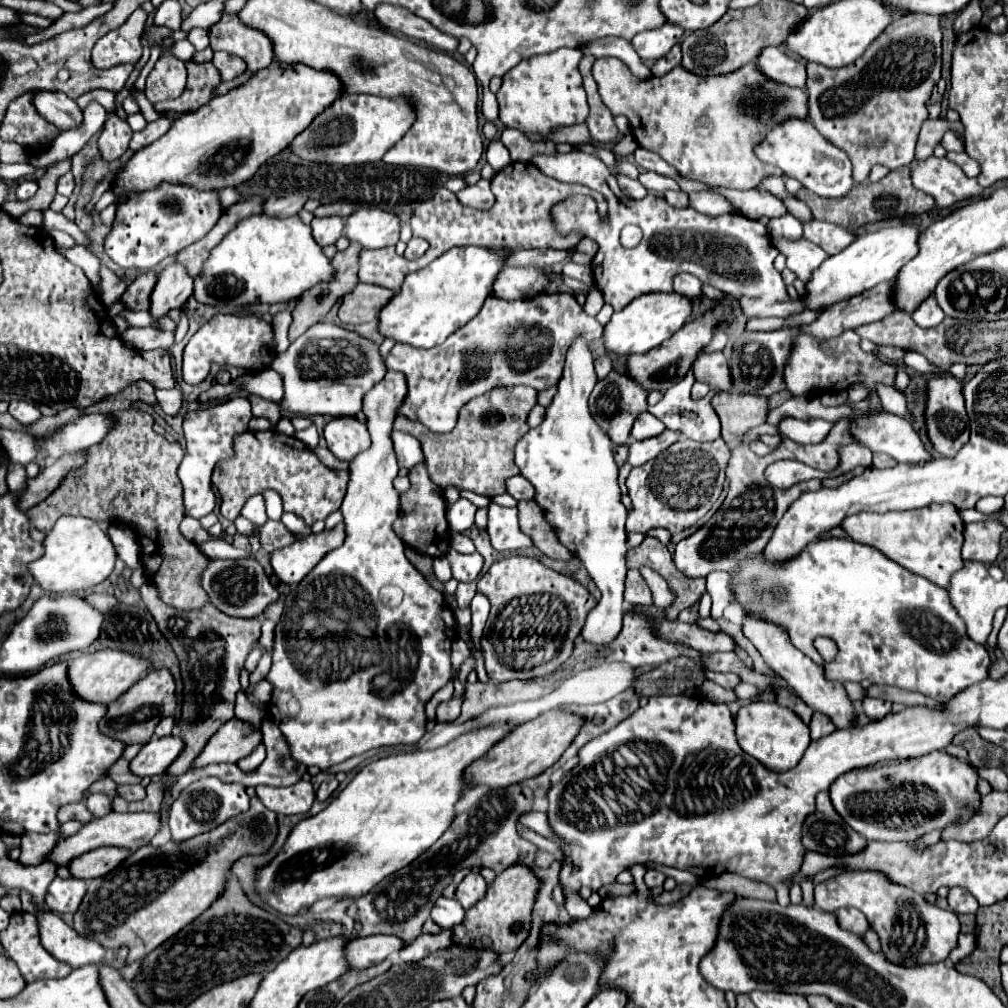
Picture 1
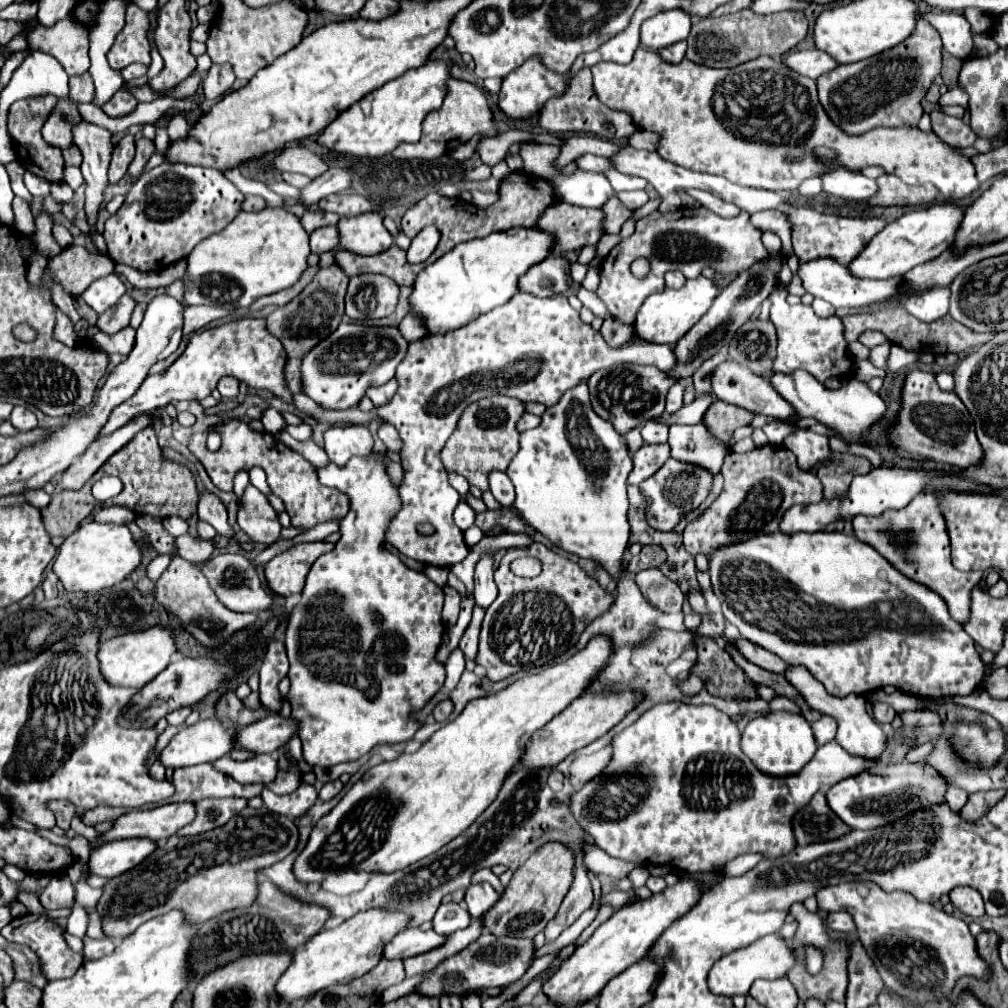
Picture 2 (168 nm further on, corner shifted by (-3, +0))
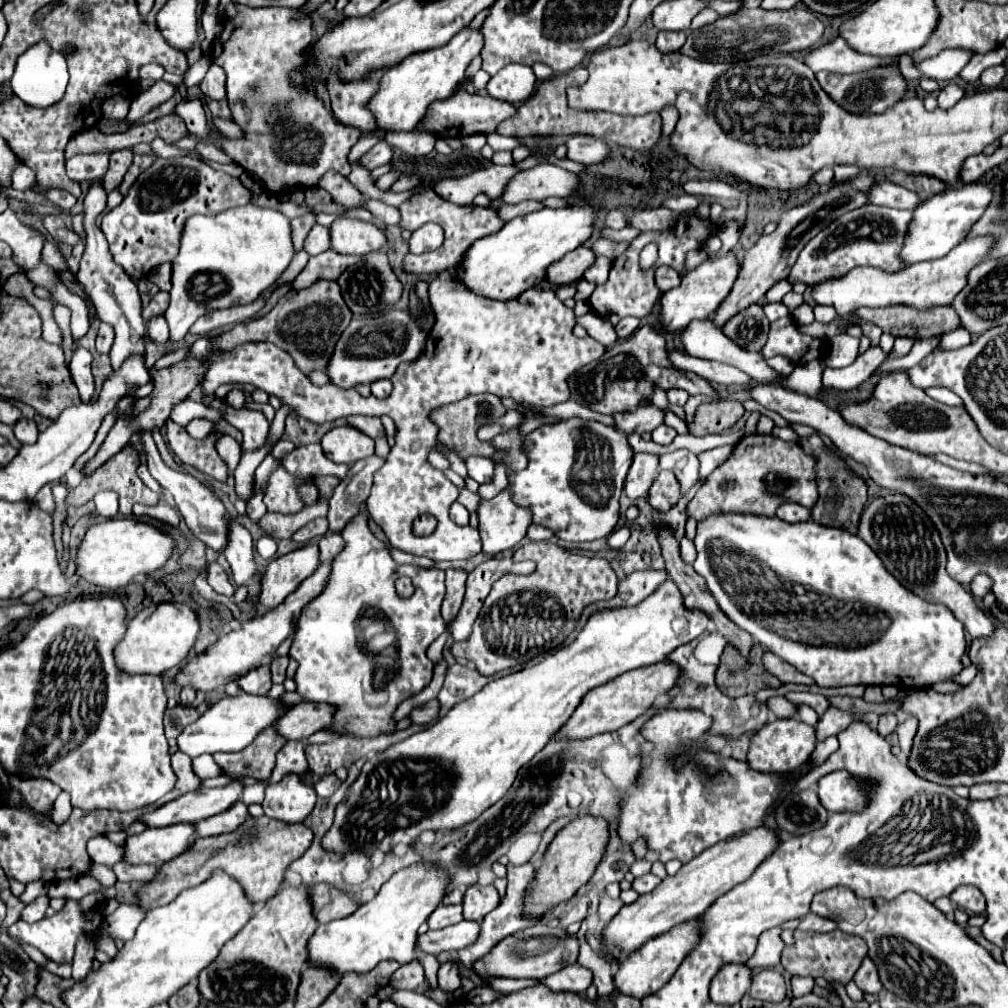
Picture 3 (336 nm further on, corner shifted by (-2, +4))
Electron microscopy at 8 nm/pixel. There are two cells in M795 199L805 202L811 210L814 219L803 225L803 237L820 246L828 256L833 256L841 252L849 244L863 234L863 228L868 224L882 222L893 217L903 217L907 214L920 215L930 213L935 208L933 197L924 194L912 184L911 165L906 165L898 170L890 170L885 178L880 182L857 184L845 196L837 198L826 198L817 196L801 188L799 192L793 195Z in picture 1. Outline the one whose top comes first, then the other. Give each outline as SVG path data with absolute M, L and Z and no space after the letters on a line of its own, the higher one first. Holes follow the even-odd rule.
M911 165L903 166L898 170L888 171L887 176L882 178L880 182L872 183L866 181L866 183L857 184L848 194L842 197L826 198L817 196L817 194L810 192L805 187L801 188L793 197L805 202L811 210L814 219L837 225L850 232L853 237L862 235L863 228L868 224L882 222L895 216L903 217L907 214L920 215L927 212L930 213L935 208L933 197L916 190L913 186Z
M813 219L802 223L803 237L820 246L828 256L841 252L856 239L850 232L830 222L821 222Z

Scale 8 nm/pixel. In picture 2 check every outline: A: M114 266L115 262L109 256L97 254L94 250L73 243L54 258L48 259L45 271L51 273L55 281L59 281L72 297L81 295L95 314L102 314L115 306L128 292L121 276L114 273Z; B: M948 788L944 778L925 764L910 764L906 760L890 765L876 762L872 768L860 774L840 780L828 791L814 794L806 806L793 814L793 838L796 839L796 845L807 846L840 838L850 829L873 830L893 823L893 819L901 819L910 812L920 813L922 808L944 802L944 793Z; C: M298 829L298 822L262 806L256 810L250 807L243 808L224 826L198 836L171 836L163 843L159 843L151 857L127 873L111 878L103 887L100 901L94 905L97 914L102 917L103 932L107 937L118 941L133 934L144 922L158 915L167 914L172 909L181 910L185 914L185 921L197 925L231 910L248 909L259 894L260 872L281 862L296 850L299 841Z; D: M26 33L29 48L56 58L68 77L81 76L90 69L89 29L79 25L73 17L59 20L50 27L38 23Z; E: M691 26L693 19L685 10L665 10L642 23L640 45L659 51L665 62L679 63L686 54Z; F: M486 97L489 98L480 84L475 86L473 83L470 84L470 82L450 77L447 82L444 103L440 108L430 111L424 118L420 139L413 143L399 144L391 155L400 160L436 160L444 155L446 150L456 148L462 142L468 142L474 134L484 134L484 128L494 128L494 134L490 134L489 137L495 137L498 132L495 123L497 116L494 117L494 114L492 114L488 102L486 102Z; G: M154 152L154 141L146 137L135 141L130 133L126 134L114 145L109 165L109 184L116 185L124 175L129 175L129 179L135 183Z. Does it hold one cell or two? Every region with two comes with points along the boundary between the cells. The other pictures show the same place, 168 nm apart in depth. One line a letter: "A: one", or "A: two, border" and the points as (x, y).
A: two, border (113, 273), (110, 272), (98, 277), (81, 295)
B: two, border (824, 792), (826, 803), (831, 811), (851, 828)
C: one
D: one
E: two, border (686, 41), (681, 39), (658, 50)
F: one
G: two, border (135, 141), (134, 155), (126, 170), (127, 174)

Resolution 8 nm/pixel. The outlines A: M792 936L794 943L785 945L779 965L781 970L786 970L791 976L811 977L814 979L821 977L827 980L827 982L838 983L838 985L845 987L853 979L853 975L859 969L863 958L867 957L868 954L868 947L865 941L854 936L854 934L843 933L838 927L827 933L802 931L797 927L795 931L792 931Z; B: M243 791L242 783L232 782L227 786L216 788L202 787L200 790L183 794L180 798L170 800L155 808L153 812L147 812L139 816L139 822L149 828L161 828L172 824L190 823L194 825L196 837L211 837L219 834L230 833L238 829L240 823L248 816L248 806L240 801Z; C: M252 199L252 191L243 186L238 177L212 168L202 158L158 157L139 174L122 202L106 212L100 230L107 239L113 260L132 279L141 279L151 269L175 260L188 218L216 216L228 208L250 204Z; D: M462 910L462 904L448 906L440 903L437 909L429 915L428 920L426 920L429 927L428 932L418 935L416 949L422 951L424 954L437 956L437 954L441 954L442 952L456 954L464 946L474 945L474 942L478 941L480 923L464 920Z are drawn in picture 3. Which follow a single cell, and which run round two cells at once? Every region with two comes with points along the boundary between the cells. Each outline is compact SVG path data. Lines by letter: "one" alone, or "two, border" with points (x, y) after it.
A: one
B: two, border (239, 801), (237, 800), (221, 812), (204, 817), (194, 825)
C: one
D: two, border (463, 919), (439, 929), (429, 930)

